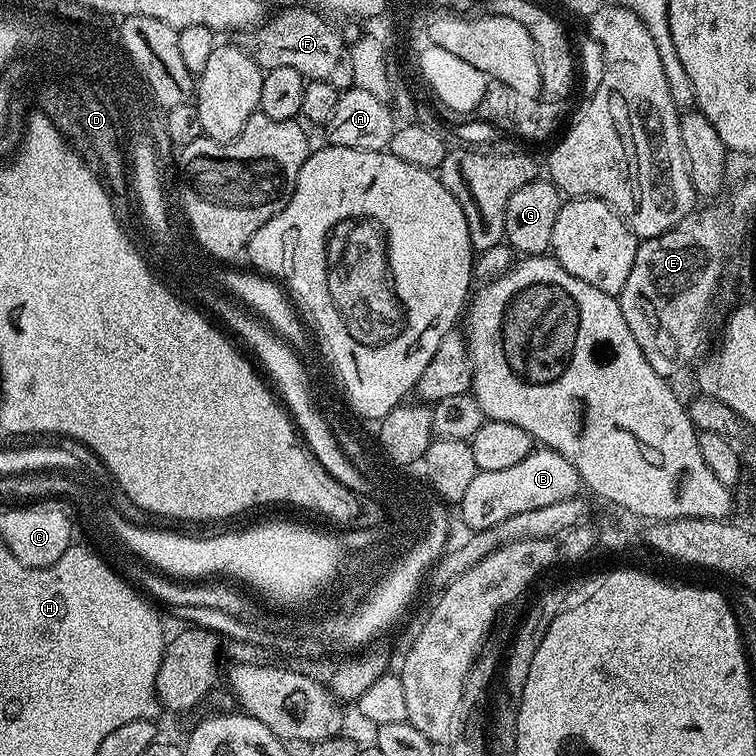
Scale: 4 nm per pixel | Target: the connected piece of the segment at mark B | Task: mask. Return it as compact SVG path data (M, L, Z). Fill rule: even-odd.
M543 446L537 449L537 452L532 452L529 456L527 453L514 466L506 466L506 470L477 471L474 482L470 482L458 505L458 511L468 530L493 528L506 522L506 518L514 518L514 514L569 500L581 491L578 470L574 470L574 466L570 466L562 454Z

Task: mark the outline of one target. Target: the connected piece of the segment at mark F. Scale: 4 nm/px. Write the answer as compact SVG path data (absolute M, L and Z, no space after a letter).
M284 8L277 16L269 15L251 33L253 36L246 43L246 51L265 70L290 66L301 72L305 81L321 80L341 90L349 89L353 87L354 78L352 49L346 44L344 48L343 38L323 20L325 17L319 11L316 12L306 8Z

